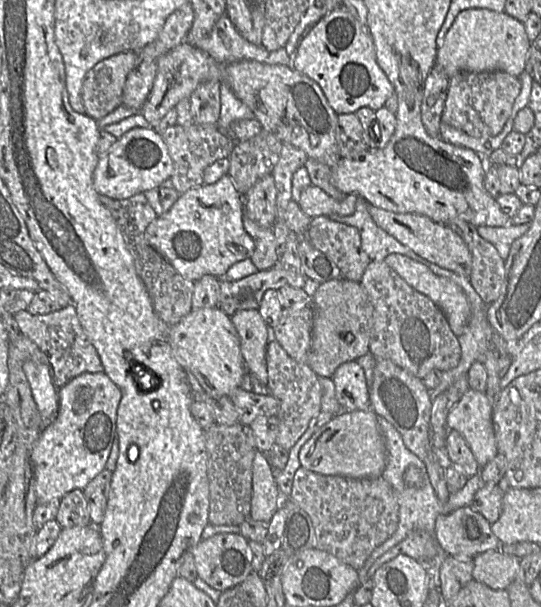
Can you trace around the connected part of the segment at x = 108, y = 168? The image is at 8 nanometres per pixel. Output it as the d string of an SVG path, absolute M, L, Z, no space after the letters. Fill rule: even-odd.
M135 127L124 133L99 160L94 171L94 188L99 195L126 199L151 190L171 178L173 161L160 133L153 127Z

